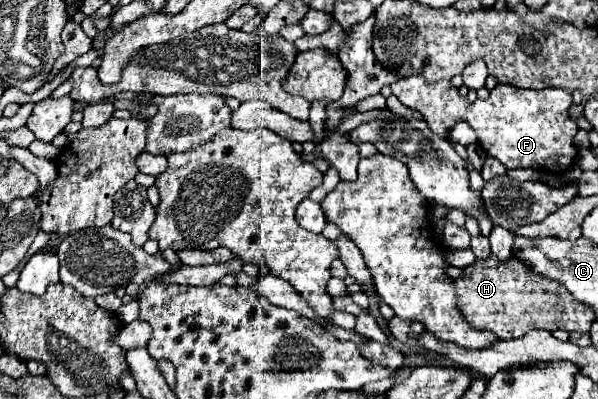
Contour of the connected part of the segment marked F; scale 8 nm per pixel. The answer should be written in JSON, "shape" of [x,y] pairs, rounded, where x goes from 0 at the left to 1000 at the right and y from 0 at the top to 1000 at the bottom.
{"shape":[[[692,188],[656,208],[656,233],[672,263],[706,283],[719,328],[742,348],[753,338],[763,308],[779,303],[799,338],[799,368],[829,393],[846,424],[890,419],[920,434],[943,434],[963,404],[967,373],[960,363],[960,338],[967,333],[967,313],[950,288],[957,263],[957,238],[950,228],[866,223],[833,208],[819,228],[816,248],[796,248],[786,258],[753,203],[719,208],[709,193]]]}

